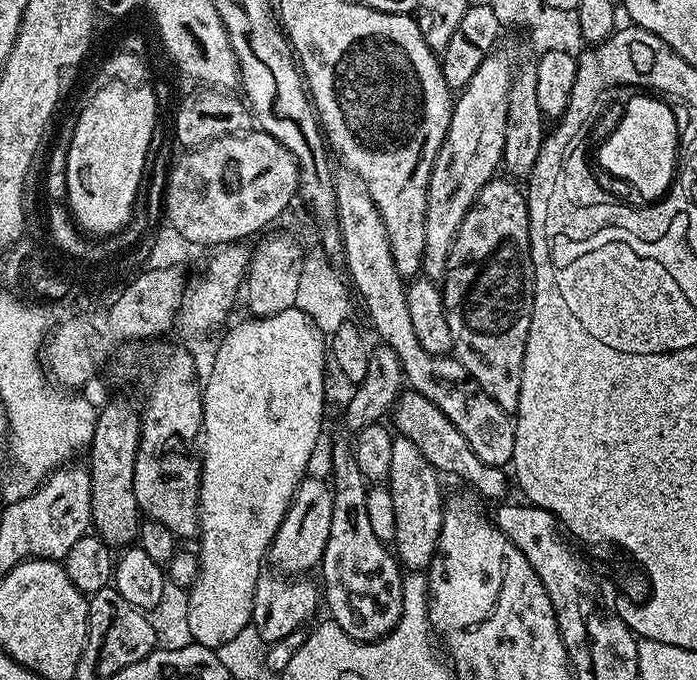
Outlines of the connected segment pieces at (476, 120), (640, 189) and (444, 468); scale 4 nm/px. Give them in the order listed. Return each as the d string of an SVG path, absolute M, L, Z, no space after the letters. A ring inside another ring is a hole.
M490 55L482 62L482 66L478 66L478 70L474 70L474 78L470 78L470 82L459 89L455 97L450 126L438 150L438 158L434 158L428 183L421 264L421 273L425 279L437 282L443 279L446 262L450 258L450 246L458 234L458 226L462 226L462 218L466 218L482 186L494 179L501 167L506 138L506 102L513 71L513 65L510 60L508 64L506 57Z
M634 94L618 124L607 136L600 162L605 170L630 184L643 198L654 202L667 195L678 166L679 121L672 106L652 94Z
M411 390L401 392L400 399L391 409L390 420L396 423L395 431L414 442L414 446L418 446L418 450L421 451L422 458L426 458L426 462L435 466L437 472L449 472L450 475L465 480L468 483L465 485L485 501L500 502L507 497L504 495L508 492L508 480L510 484L509 473L503 468L486 466L486 462L482 462L482 458L478 458L478 454L470 450L470 444L466 442L466 438L462 438L462 434L450 422L450 418L446 418L446 414L442 414L442 410L438 410L438 406L430 402L430 398L422 398L422 394Z

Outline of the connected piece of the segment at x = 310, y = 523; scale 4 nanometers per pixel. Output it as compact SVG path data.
M305 478L301 480L286 514L282 518L282 526L278 526L278 534L272 539L272 547L268 556L270 564L274 564L279 573L287 576L300 576L306 574L308 570L312 571L319 565L320 560L324 557L326 542L330 538L330 517L334 515L334 502L332 501L332 489L329 481L311 480Z

